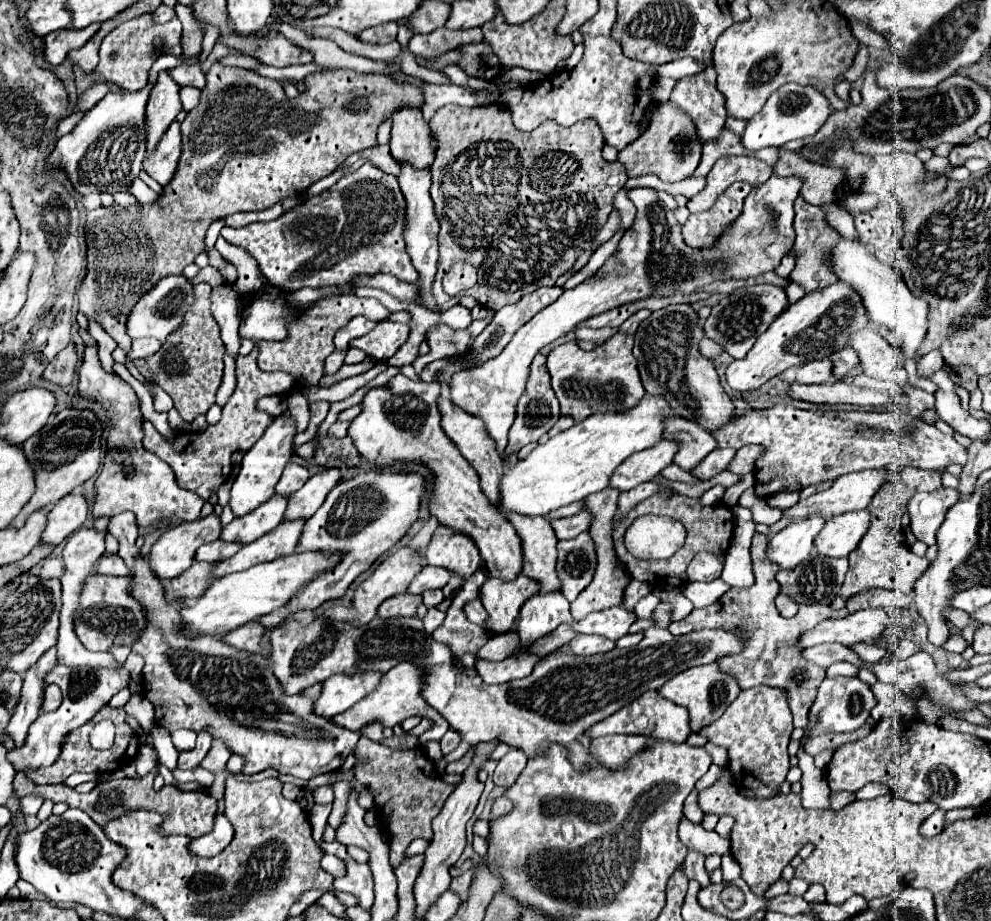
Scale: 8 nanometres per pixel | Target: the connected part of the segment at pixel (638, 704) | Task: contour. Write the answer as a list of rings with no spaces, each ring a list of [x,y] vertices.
[[[647,691],[647,695],[641,695],[639,699],[631,701],[627,707],[621,707],[615,711],[615,715],[609,715],[601,723],[595,723],[591,729],[587,729],[589,737],[603,737],[603,735],[619,735],[619,733],[631,733],[631,735],[645,735],[661,741],[671,743],[685,743],[689,737],[689,715],[685,707],[679,707],[667,699],[663,699],[657,691]]]

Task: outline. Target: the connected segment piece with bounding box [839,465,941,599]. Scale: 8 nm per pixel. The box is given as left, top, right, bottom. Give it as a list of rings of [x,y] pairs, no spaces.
[[[889,465],[889,477],[881,485],[881,489],[873,495],[867,511],[871,513],[871,525],[867,535],[859,541],[859,547],[849,555],[849,571],[845,575],[845,583],[841,587],[841,597],[849,599],[851,595],[865,593],[871,589],[895,589],[905,595],[911,591],[911,583],[930,565],[925,557],[915,553],[903,553],[903,533],[899,527],[899,517],[907,511],[907,501],[917,491],[935,491],[941,487],[941,475],[937,471],[923,471],[917,467],[897,467]]]

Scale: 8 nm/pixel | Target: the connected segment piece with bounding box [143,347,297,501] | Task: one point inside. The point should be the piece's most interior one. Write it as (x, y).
(201, 461)

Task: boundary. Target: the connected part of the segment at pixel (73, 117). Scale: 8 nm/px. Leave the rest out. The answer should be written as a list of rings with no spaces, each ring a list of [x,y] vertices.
[[[74,112],[70,116],[62,119],[56,129],[56,140],[58,141],[64,135],[70,133],[75,125],[83,118],[84,112]]]

